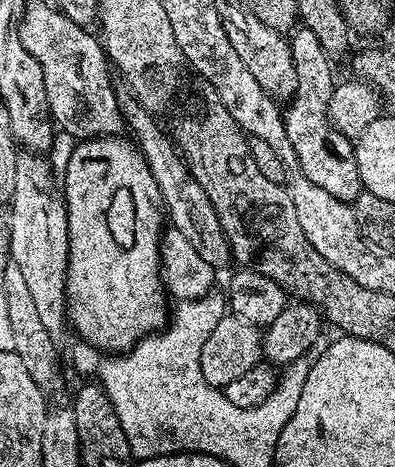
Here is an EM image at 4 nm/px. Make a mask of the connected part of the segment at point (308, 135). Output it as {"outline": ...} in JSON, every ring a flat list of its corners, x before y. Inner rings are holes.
{"outline":[[296,26,289,42,297,85,285,107,285,122,287,136,295,150,295,163,302,175,313,181,313,185,321,185,325,193,333,193,333,197,342,203,354,204,355,198,363,191,363,182,357,173,354,142,338,131,329,118,331,94,337,82,336,76,331,76,332,60,325,49,321,49,321,41,317,41,317,33,313,33,313,29]]}

